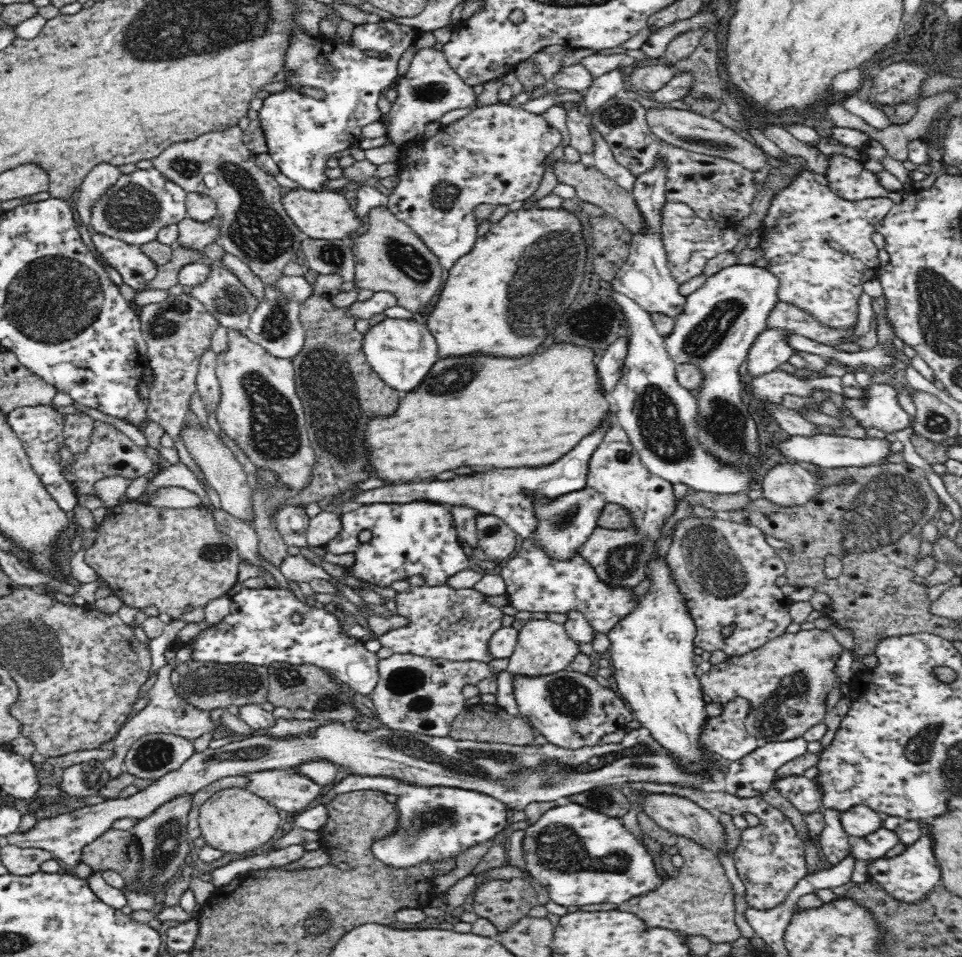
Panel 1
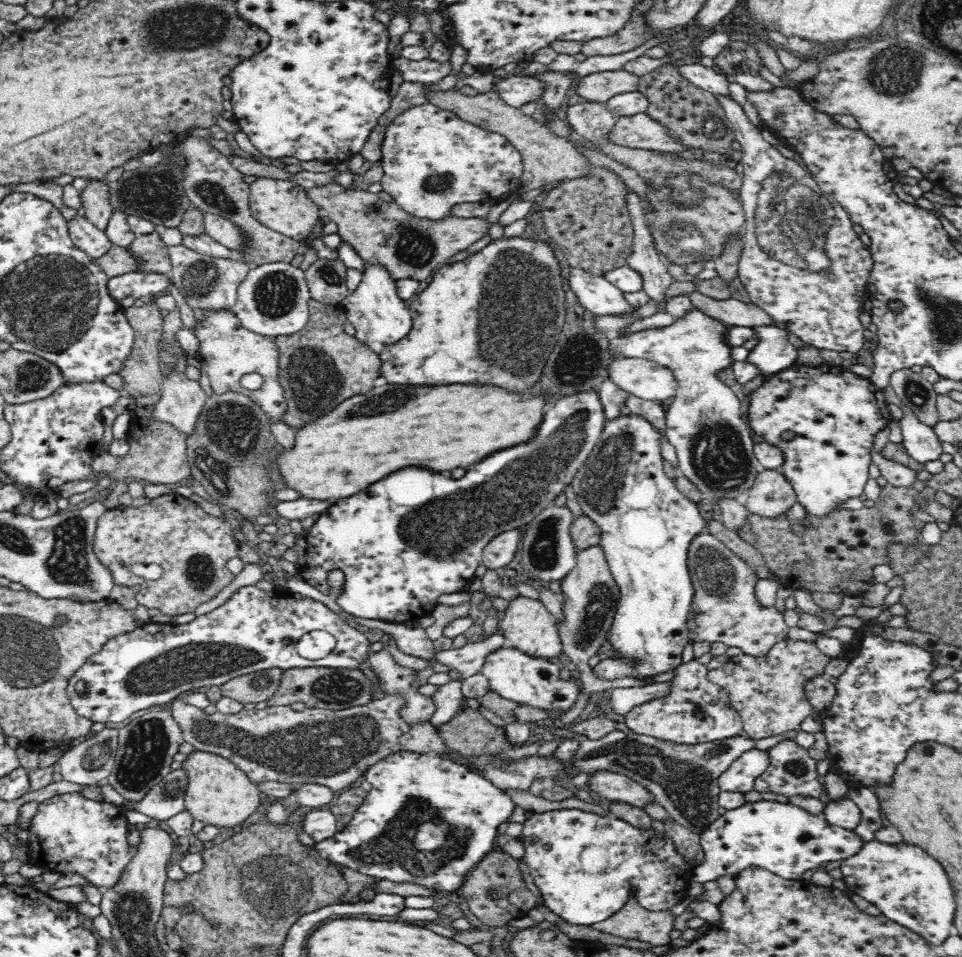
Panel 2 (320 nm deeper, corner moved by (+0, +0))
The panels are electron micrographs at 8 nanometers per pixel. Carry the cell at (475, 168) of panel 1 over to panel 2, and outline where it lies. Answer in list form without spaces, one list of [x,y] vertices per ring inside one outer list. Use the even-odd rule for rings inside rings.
[[[428,102],[408,108],[388,125],[382,142],[382,158],[379,160],[383,170],[380,184],[396,204],[418,218],[442,220],[450,216],[450,210],[455,205],[462,202],[491,202],[506,192],[512,194],[520,189],[522,157],[516,147],[500,134],[482,129]]]

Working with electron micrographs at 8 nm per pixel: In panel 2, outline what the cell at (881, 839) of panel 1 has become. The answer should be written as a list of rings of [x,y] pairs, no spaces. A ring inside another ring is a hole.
[[[776,801],[747,802],[740,808],[727,810],[720,815],[704,832],[698,834],[700,846],[704,849],[704,860],[693,867],[693,880],[700,883],[717,880],[721,876],[736,877],[741,870],[751,866],[766,869],[784,879],[796,879],[806,870],[818,869],[834,860],[842,860],[856,854],[863,842],[854,831],[831,825],[823,814],[812,814],[806,809]]]

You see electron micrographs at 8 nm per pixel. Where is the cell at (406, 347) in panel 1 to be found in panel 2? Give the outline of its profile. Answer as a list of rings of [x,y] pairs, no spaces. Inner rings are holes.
[[[364,262],[362,281],[339,305],[346,320],[356,329],[355,337],[367,344],[375,353],[380,352],[384,344],[392,344],[404,338],[412,328],[411,310],[400,298],[396,281],[392,279],[390,271],[381,264]]]

